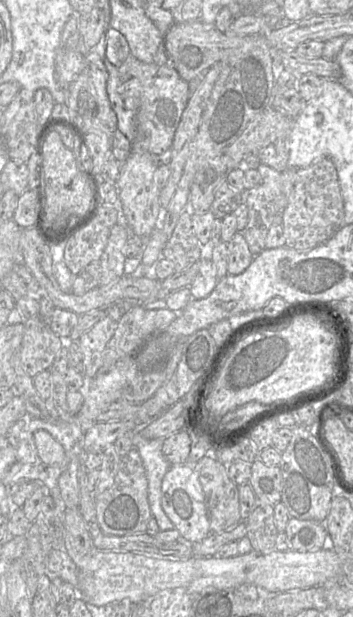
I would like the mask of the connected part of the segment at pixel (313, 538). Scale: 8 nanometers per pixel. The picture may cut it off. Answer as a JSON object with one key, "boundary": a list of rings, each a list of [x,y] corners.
{"boundary":[[[290,518],[285,534],[289,550],[312,552],[323,548],[327,531],[324,523]]]}

